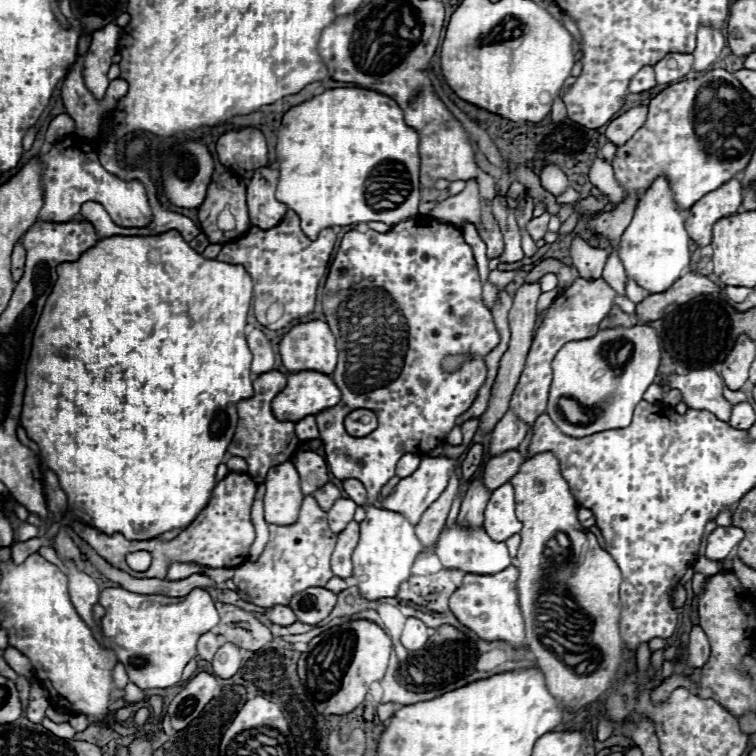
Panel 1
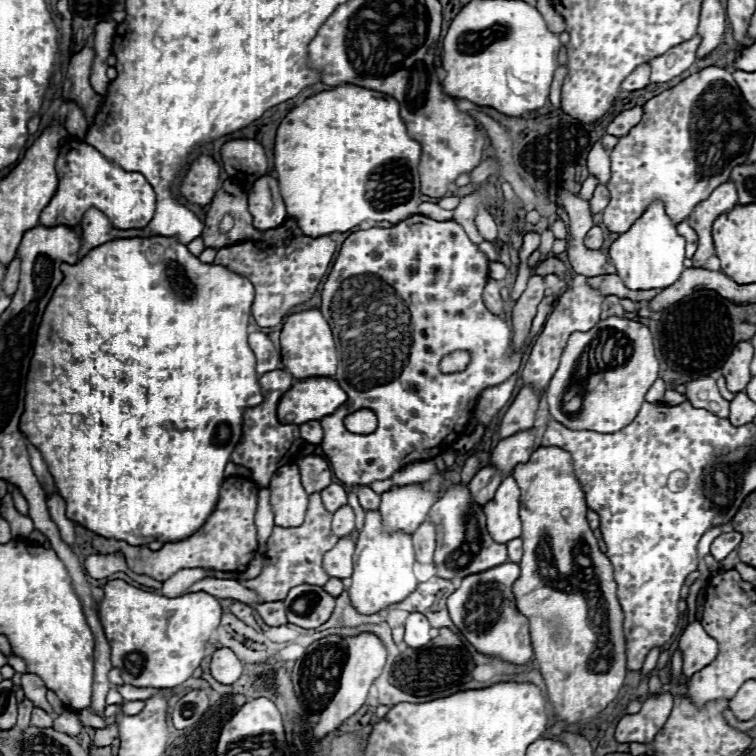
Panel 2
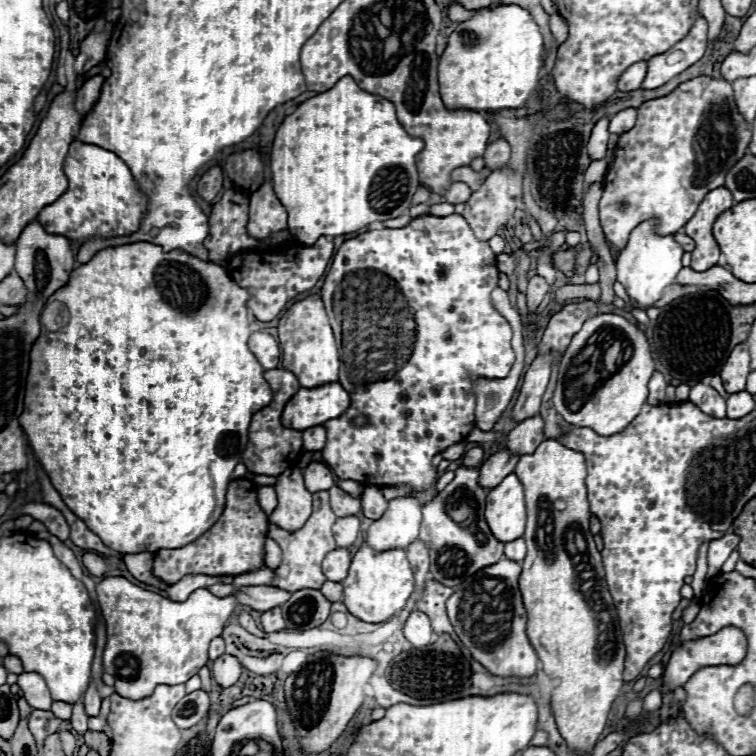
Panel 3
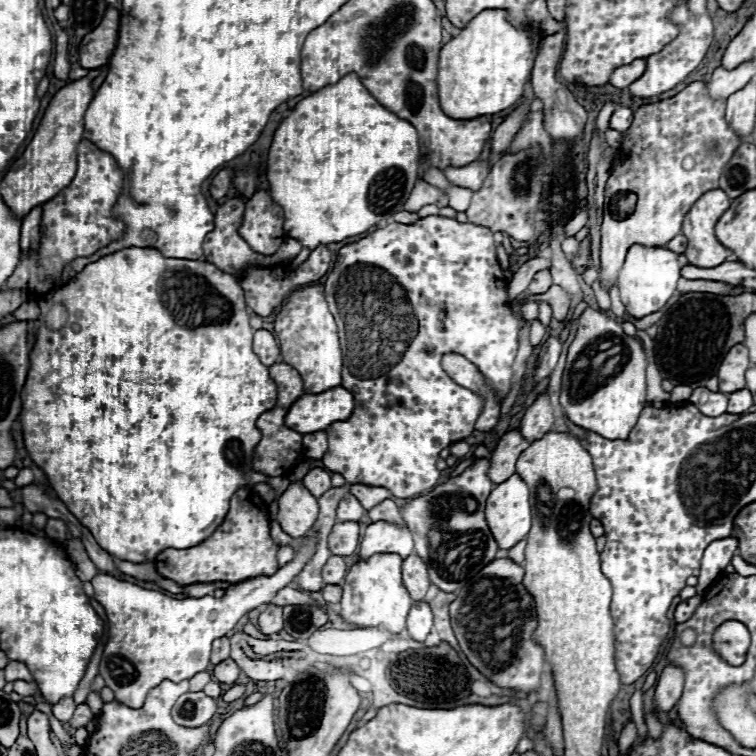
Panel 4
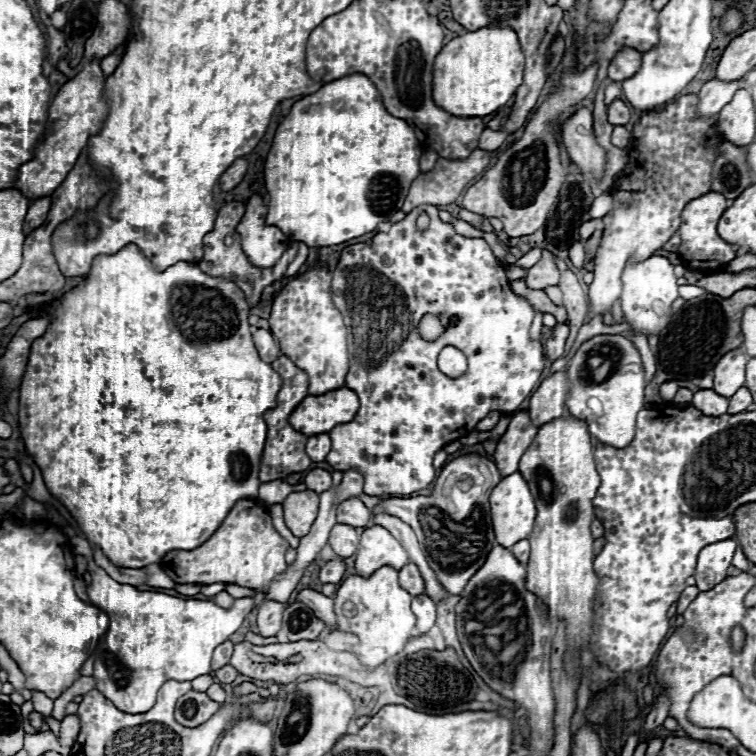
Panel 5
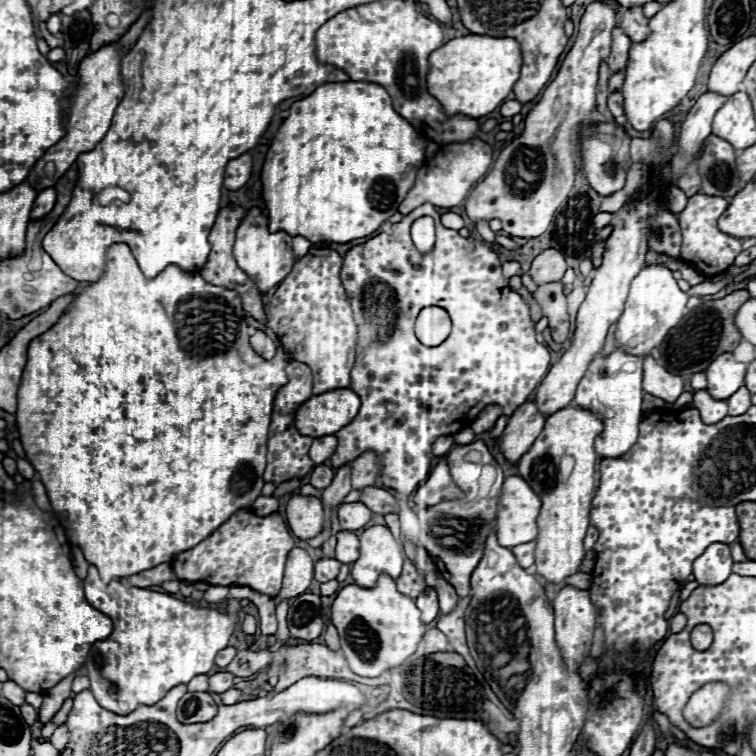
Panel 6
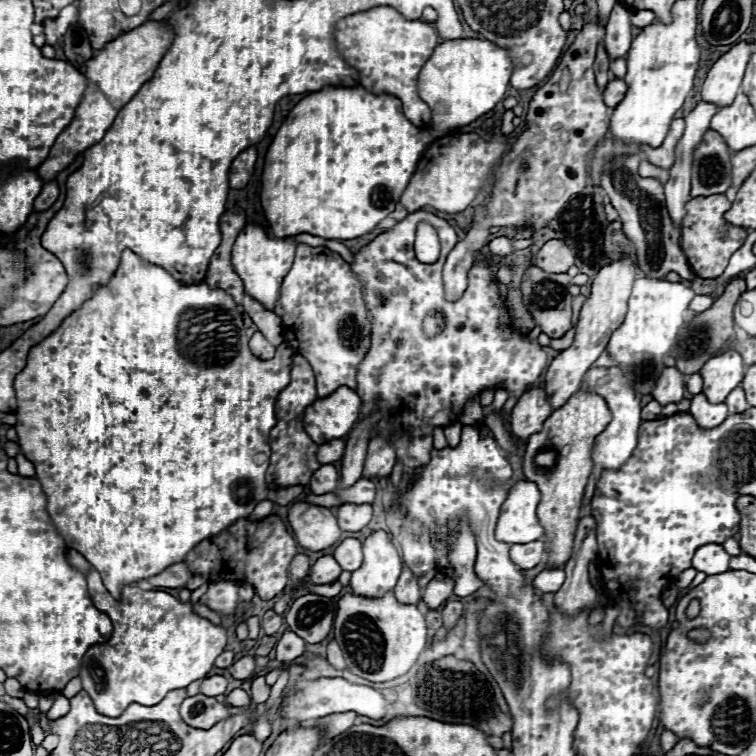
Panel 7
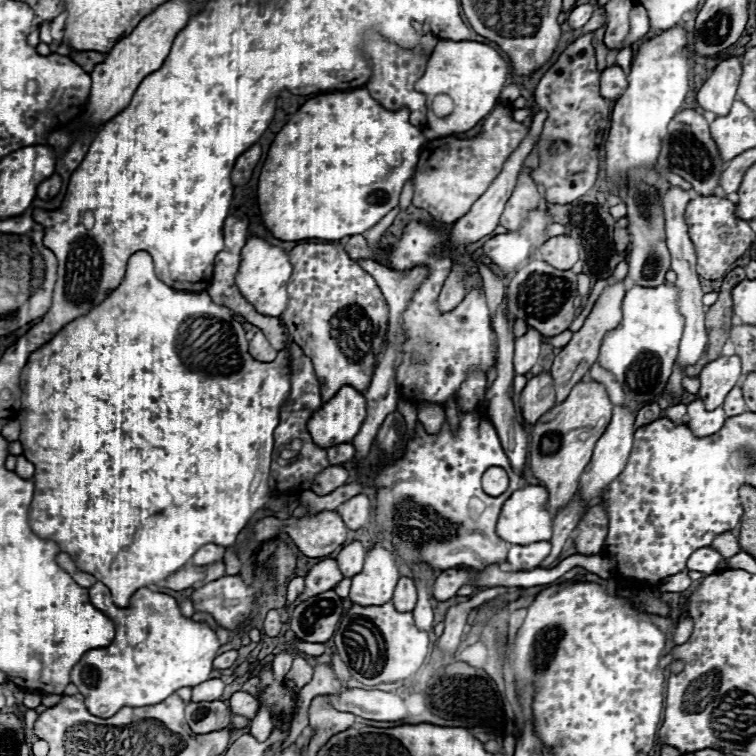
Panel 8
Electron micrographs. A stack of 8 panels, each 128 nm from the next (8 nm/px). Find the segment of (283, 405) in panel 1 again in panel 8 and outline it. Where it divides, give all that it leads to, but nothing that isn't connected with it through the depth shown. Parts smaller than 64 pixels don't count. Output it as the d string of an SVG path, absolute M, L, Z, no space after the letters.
M352 386L338 390L334 398L324 402L308 420L308 432L312 440L330 448L336 444L352 442L366 418L366 400Z

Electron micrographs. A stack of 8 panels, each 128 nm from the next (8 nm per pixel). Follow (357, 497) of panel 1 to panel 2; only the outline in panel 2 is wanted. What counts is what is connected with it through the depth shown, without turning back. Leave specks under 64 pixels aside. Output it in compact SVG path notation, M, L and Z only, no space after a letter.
M354 484L352 490L358 494L360 504L364 506L364 510L376 510L380 504L380 494L376 494L370 486L362 486L362 484Z

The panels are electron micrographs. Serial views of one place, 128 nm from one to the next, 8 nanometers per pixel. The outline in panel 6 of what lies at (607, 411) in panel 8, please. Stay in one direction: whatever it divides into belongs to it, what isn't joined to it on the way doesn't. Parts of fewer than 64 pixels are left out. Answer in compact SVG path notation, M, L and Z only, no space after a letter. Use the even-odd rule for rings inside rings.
M568 406L546 418L542 434L518 462L520 476L532 486L532 490L542 500L542 508L536 522L538 536L534 550L534 566L536 574L542 576L546 584L560 584L564 588L564 580L580 572L580 564L586 554L584 536L586 528L590 526L590 502L596 488L594 438L600 430L602 422L594 414ZM564 456L570 456L574 460L572 472L562 472L560 462Z

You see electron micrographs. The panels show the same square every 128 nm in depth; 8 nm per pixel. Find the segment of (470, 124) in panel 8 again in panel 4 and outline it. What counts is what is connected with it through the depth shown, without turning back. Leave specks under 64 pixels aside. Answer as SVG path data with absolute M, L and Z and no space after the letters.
M486 10L474 16L442 50L438 62L440 106L450 118L478 118L514 106L530 78L538 52L538 36L508 22L506 10Z

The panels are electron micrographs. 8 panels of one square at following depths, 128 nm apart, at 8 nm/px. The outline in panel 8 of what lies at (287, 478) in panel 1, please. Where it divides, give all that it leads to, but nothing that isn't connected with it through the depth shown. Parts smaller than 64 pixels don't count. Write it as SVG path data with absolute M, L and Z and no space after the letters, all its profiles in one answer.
M330 510L302 518L288 518L286 532L300 552L310 558L328 556L346 540L346 526L342 518Z

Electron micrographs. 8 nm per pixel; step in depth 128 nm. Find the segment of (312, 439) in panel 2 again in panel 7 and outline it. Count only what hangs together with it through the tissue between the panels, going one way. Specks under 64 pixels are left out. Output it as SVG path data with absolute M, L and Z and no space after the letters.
M330 440L318 446L316 458L320 464L332 464L336 460L340 460L344 454L344 440Z

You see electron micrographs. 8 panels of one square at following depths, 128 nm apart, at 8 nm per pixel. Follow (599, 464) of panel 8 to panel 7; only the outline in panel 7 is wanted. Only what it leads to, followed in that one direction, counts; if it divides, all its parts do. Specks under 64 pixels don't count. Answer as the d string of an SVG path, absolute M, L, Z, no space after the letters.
M612 366L612 368L590 368L584 378L582 378L582 390L586 392L594 392L598 396L602 396L612 412L612 420L608 424L608 428L596 438L594 444L594 452L592 452L592 460L594 464L598 464L600 468L608 468L608 470L618 470L634 452L636 448L636 438L638 438L638 426L642 424L640 418L640 400L636 398L636 392L632 388L632 384L628 382L628 378L624 376L620 366Z

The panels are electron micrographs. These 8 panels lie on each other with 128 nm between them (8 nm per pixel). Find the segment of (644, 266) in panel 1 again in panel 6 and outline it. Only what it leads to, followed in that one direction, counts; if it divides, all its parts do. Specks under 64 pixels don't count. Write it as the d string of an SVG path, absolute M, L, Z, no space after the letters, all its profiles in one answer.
M650 264L640 270L640 274L630 284L630 296L626 300L624 312L618 318L616 326L616 346L624 348L628 354L634 356L646 356L652 348L660 346L664 336L670 328L674 328L686 310L688 294L682 292L672 276L672 270L668 270L662 264Z

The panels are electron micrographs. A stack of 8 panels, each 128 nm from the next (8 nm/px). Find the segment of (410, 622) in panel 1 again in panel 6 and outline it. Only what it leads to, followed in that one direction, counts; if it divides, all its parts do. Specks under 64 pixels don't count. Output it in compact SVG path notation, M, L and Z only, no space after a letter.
M426 588L418 598L416 598L416 606L418 606L418 610L422 612L422 622L424 624L430 624L436 616L438 616L438 598L436 598L436 594L434 594L434 590L430 590L430 588Z

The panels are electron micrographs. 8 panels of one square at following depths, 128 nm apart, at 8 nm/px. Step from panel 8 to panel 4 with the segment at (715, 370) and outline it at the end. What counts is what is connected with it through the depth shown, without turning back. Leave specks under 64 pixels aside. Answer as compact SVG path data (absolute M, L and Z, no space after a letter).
M744 344L732 346L732 350L726 354L718 368L718 380L720 380L720 392L732 394L736 390L742 390L746 386L744 372L750 368L748 362L748 350Z

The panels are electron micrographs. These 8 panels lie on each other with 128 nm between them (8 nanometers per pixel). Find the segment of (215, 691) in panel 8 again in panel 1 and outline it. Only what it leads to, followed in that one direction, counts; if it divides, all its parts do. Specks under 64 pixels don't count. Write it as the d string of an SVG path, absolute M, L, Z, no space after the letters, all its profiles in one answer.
M226 642L212 660L214 674L220 678L232 678L240 670L240 666L242 666L242 654L240 648L234 646L232 642Z

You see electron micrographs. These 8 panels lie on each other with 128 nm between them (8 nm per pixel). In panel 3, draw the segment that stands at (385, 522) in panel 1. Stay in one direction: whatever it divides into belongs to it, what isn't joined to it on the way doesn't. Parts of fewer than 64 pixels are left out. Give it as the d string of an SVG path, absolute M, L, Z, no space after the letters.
M366 542L352 558L348 576L342 580L344 586L344 604L352 616L364 622L384 622L392 616L398 616L406 600L414 592L414 570L406 558L404 548L390 548L374 552Z

